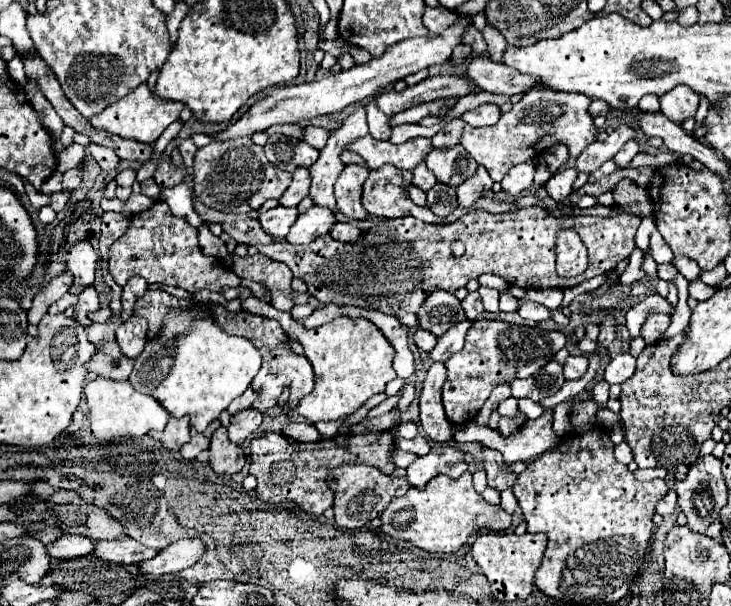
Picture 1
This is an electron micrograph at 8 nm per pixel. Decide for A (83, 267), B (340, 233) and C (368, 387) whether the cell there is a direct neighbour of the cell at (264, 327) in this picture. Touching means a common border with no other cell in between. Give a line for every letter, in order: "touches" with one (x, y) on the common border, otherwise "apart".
A: apart
B: apart
C: touches (271, 318)

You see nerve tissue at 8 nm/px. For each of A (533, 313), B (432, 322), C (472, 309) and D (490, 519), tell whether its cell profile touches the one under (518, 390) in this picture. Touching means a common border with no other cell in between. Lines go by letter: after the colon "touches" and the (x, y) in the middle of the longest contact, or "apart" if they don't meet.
A: apart
B: apart
C: apart
D: apart

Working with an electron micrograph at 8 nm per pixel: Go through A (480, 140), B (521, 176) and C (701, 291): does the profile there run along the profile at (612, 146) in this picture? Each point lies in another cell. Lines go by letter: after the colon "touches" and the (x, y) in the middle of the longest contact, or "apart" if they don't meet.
A: touches (584, 148)
B: apart
C: apart

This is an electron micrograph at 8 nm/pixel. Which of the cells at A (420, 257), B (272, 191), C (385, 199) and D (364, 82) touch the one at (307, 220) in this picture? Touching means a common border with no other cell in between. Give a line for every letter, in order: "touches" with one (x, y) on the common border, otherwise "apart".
A: touches (305, 243)
B: apart
C: apart
D: apart

